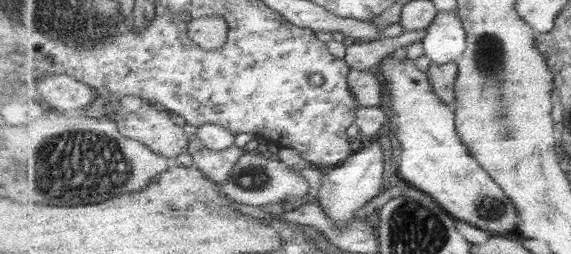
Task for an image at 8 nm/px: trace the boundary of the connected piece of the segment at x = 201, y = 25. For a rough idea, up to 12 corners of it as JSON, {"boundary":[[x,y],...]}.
{"boundary":[[223,16],[199,18],[189,36],[205,50],[221,50],[229,25]]}

